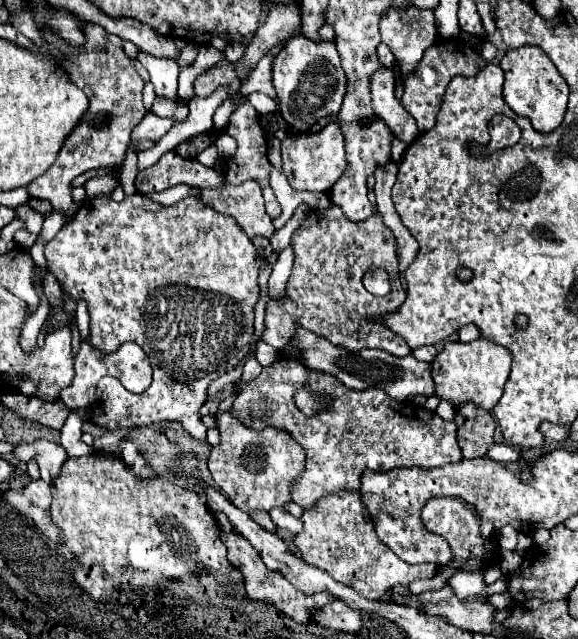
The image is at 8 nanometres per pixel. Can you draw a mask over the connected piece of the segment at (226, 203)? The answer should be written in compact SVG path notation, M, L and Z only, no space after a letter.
M249 179L241 185L227 185L221 191L201 189L201 201L221 215L233 217L237 225L249 235L249 239L265 237L271 239L275 233L273 221L265 211L261 185Z

